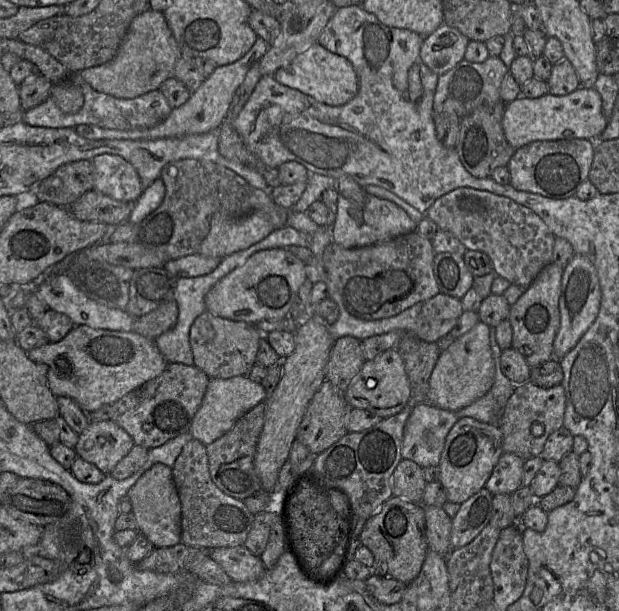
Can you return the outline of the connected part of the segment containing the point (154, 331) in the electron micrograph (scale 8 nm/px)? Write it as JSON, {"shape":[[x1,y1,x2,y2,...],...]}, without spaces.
{"shape":[[174,299,139,318,135,318,133,331,154,340,162,333,172,329,176,325,177,319,178,306]]}

